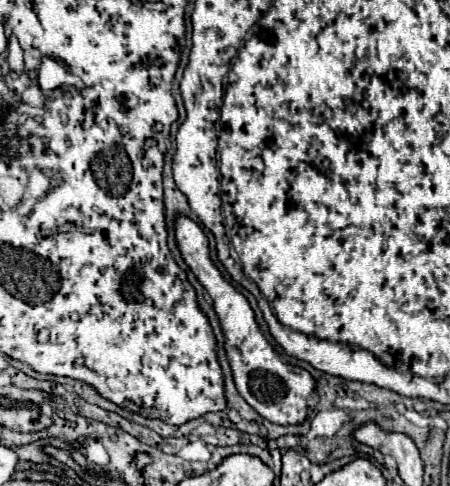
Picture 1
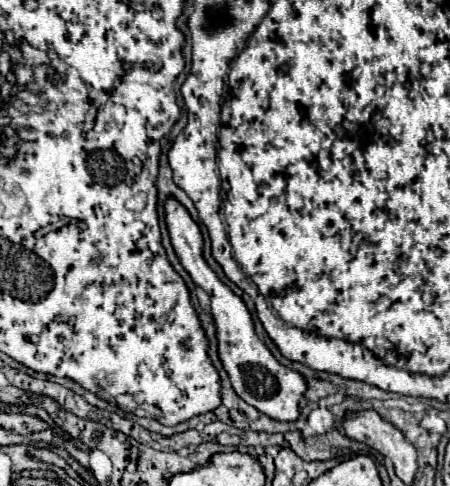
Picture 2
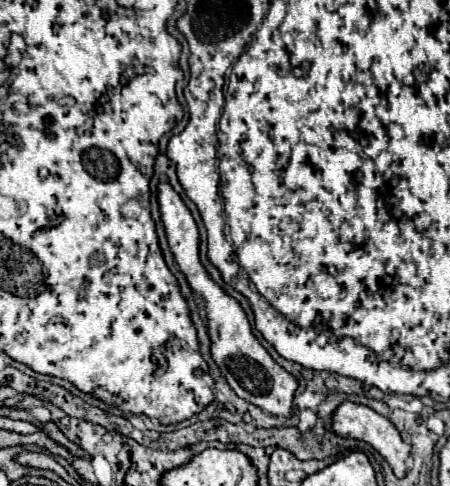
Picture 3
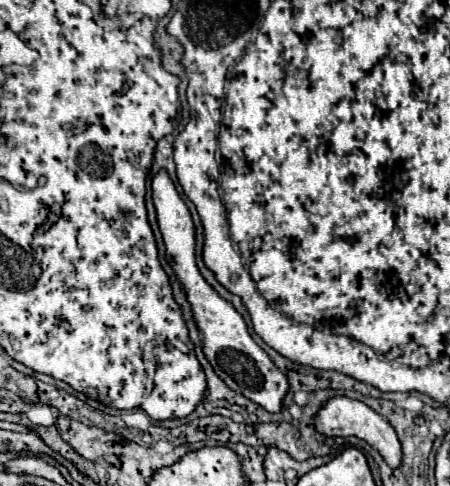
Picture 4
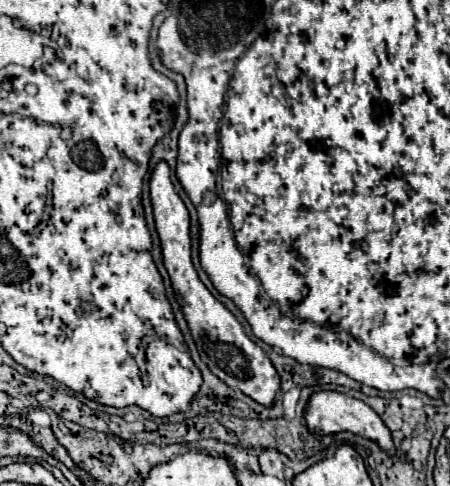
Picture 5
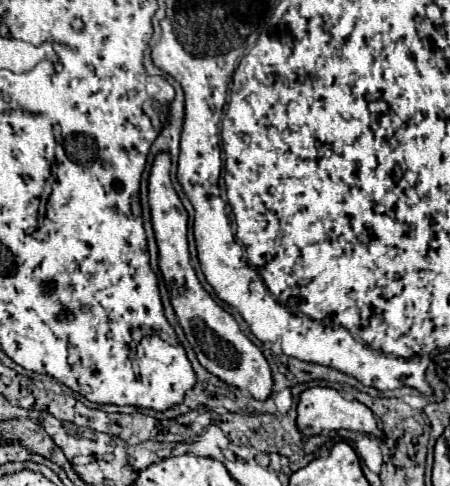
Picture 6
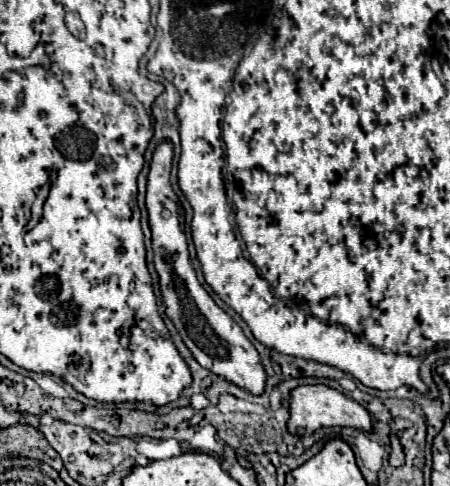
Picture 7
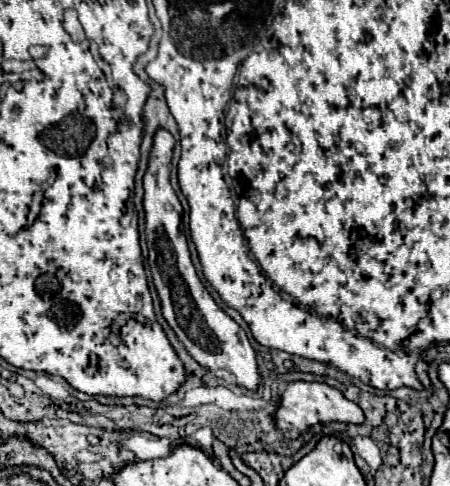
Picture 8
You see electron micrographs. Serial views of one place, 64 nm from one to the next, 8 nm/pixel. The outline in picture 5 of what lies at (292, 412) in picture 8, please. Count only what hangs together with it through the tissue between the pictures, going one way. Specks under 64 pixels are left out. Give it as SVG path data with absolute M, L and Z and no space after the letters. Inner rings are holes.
M320 390L320 392L312 392L308 398L308 404L304 408L304 420L306 420L306 428L312 434L336 434L336 432L352 432L370 440L376 440L380 444L380 448L384 448L388 454L394 454L394 444L392 444L392 436L390 430L384 426L384 422L380 420L380 416L362 400L356 398L346 398L340 392L332 392L332 390Z

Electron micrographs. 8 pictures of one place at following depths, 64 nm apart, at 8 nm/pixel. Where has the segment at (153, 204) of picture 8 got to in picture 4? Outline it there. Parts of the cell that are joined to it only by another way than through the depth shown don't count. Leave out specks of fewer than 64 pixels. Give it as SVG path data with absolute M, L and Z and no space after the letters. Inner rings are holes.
M162 168L152 178L152 200L156 206L156 218L158 228L164 238L166 256L168 262L186 294L186 300L190 302L194 322L198 326L198 332L202 334L202 352L212 364L214 372L234 390L244 394L248 400L260 404L268 412L278 412L284 394L288 392L288 380L286 376L274 366L270 356L254 342L254 338L248 334L248 328L242 320L242 316L234 310L230 302L220 298L212 286L202 278L196 266L194 256L194 224L188 206L182 202L180 194L176 192L168 172Z

